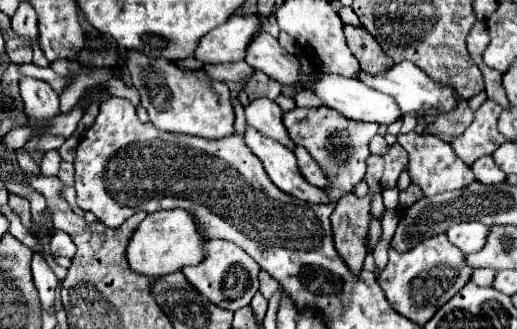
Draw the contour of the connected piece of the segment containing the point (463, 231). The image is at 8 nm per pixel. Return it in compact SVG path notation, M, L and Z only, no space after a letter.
M478 221L470 223L458 223L448 229L448 239L464 253L476 253L484 247L484 241L488 237L486 225L480 225Z

